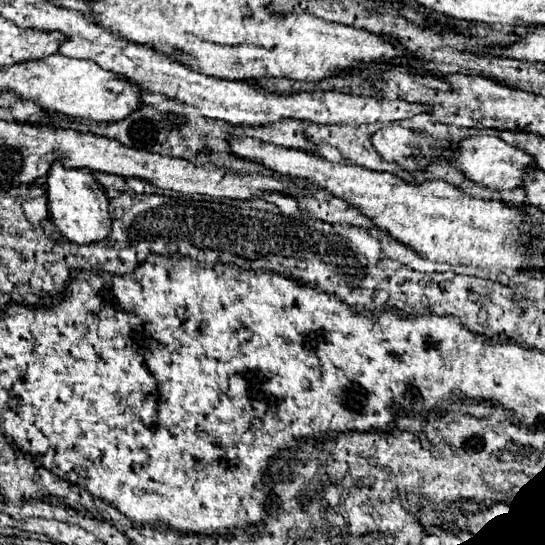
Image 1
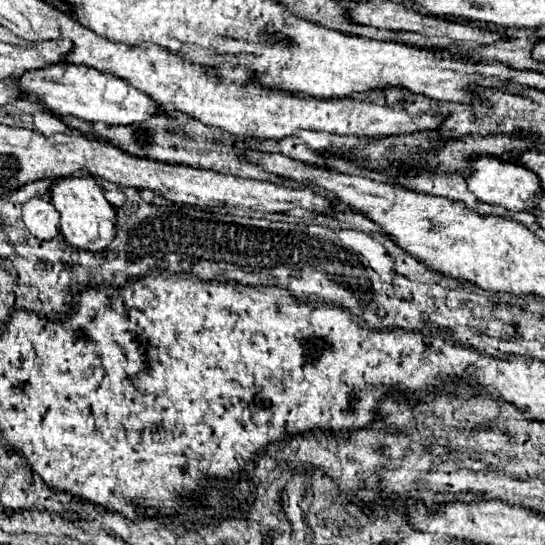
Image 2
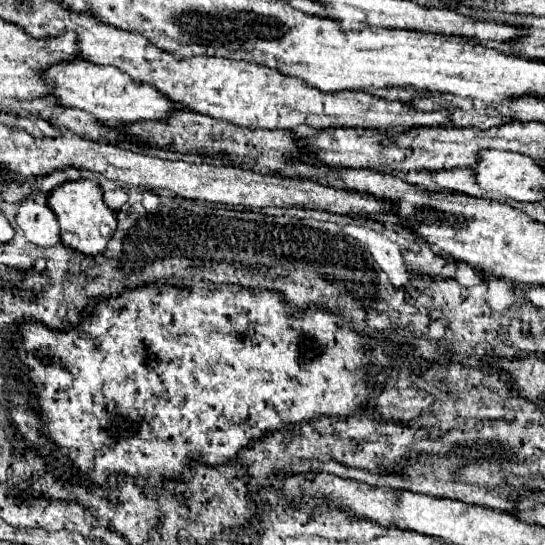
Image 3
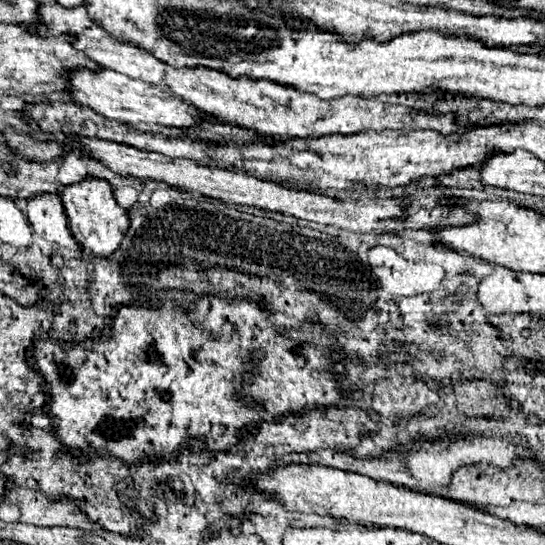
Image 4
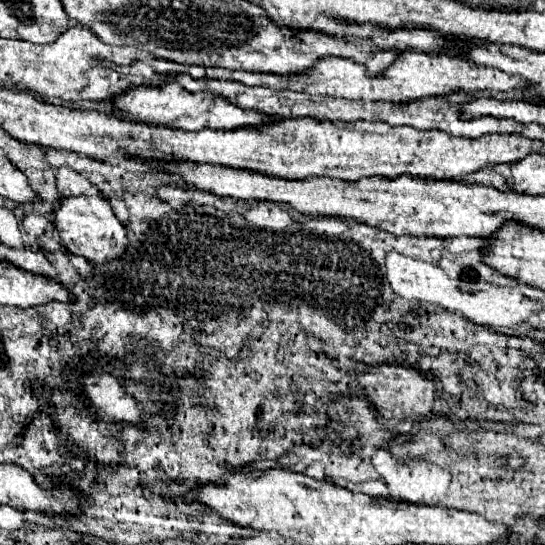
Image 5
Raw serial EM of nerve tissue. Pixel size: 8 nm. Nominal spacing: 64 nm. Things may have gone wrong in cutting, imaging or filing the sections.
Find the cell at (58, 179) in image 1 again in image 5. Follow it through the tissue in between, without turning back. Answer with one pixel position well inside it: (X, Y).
(87, 225)

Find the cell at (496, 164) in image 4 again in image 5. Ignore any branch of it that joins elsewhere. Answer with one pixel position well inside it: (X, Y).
(536, 175)

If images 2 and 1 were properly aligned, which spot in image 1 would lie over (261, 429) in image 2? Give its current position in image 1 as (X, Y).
(263, 427)

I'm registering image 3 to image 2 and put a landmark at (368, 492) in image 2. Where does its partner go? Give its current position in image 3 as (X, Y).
(377, 485)

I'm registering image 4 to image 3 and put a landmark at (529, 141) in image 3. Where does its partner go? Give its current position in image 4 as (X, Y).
(526, 138)

